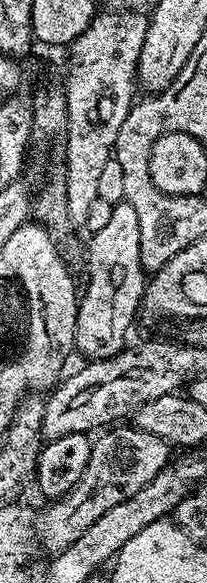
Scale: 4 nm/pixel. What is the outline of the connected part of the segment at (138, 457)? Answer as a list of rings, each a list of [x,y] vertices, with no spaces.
[[[119,425],[102,432],[99,439],[93,441],[91,458],[79,483],[67,497],[52,500],[38,516],[33,519],[33,531],[37,540],[51,555],[62,553],[104,512],[121,503],[136,491],[142,489],[170,462],[170,444],[158,435],[143,432],[139,428]]]

